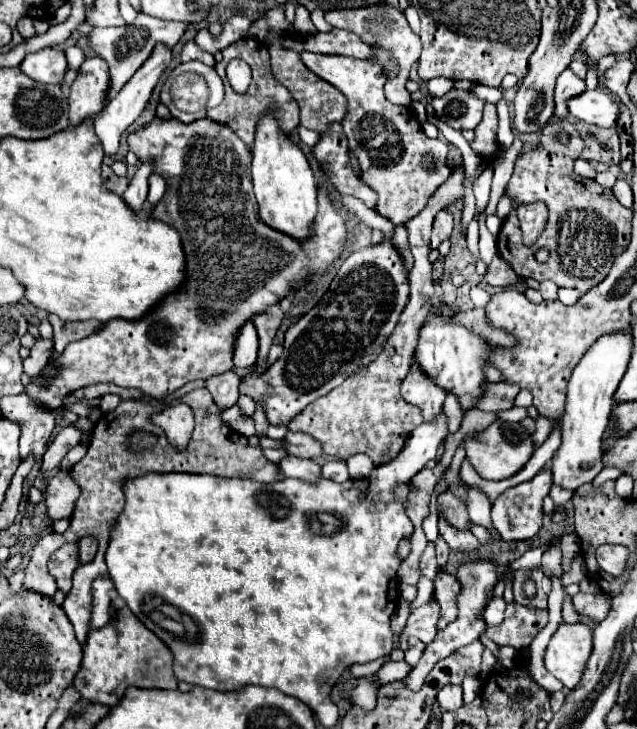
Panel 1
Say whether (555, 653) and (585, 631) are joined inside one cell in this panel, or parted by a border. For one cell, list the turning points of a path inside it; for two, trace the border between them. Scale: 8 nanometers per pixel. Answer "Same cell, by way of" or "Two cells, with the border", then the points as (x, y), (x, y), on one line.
Same cell, by way of (570, 641)

